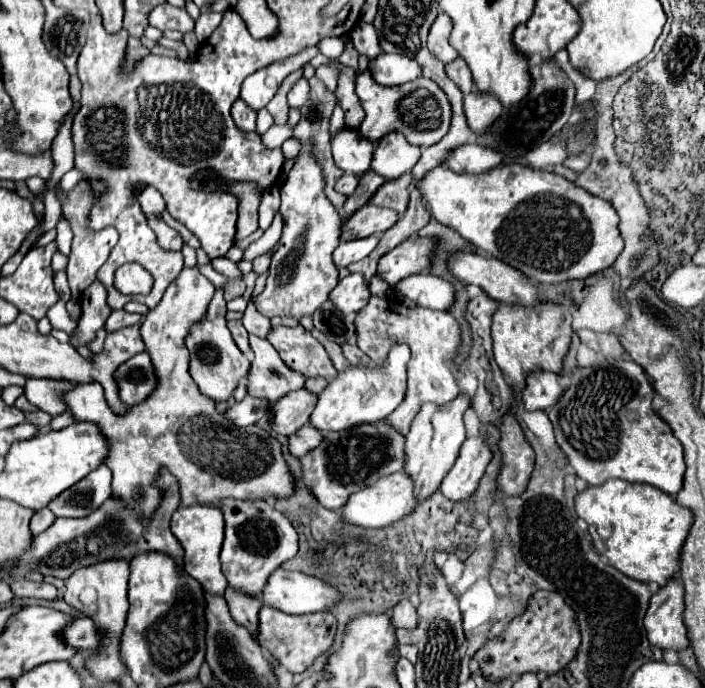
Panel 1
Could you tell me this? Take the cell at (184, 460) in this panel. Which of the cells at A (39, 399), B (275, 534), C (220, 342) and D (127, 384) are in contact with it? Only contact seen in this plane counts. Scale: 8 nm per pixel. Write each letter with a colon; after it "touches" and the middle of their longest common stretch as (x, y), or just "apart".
A: touches (65, 393)
B: touches (243, 499)
C: touches (188, 352)
D: touches (155, 378)

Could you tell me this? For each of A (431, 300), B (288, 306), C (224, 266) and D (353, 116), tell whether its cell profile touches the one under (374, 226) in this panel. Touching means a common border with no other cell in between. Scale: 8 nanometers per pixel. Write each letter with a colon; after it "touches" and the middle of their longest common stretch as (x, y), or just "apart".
A: apart
B: touches (340, 231)
C: apart
D: apart

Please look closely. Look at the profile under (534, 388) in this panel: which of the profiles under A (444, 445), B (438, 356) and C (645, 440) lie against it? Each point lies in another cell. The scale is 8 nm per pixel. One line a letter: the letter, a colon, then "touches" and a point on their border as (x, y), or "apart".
A: apart
B: apart
C: touches (558, 400)

